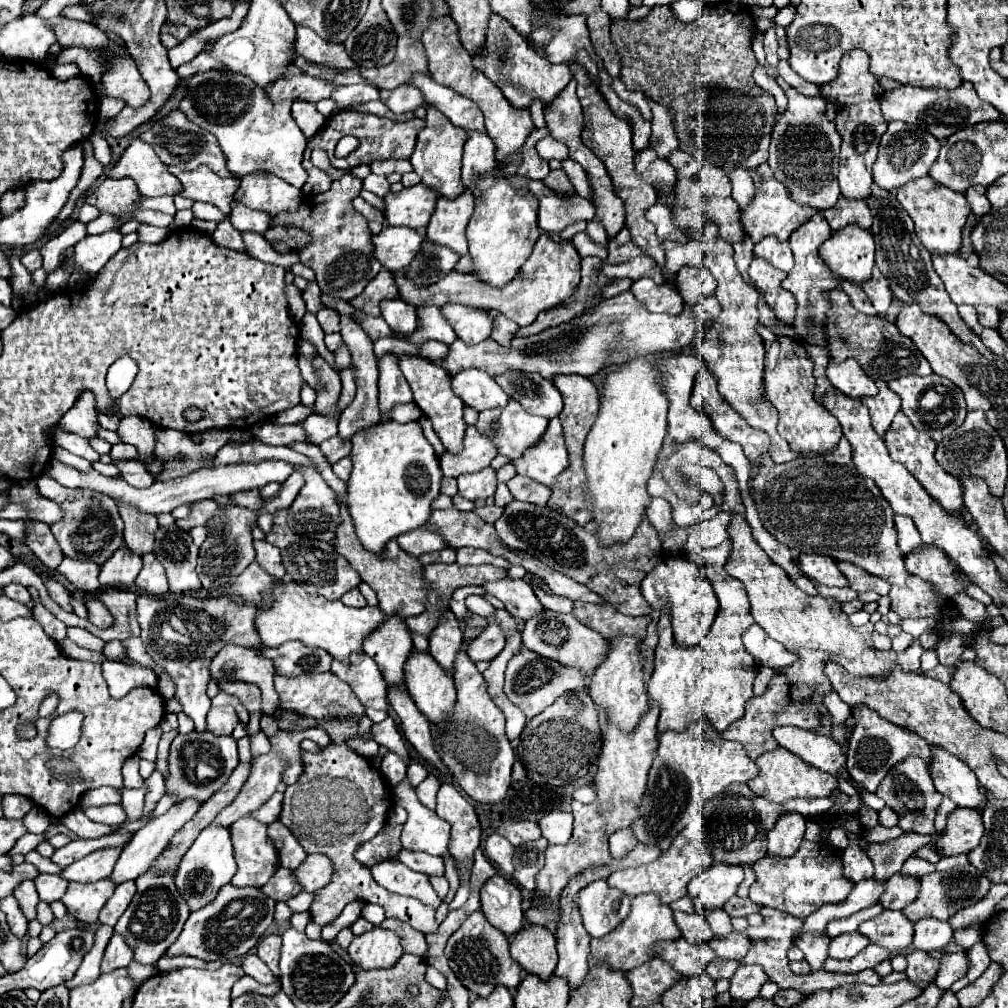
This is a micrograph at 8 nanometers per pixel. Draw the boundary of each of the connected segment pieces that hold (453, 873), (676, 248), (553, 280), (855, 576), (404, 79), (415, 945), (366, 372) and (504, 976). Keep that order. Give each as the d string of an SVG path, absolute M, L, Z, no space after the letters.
M444 856L443 859L445 863L445 877L448 879L450 887L450 891L448 892L447 896L443 901L445 901L446 903L450 903L454 898L457 889L460 886L460 880L459 875L457 874L457 871L454 867L453 858L451 856Z
M690 239L684 245L666 241L666 243L662 243L662 249L666 253L666 271L668 273L678 273L680 267L684 267L684 265L692 265L692 267L704 265L704 253L702 253L702 245L698 239Z
M542 233L538 237L528 261L520 267L518 275L502 289L490 287L474 275L462 275L456 271L448 273L442 281L428 287L416 287L410 279L404 277L404 273L396 273L396 285L400 289L400 297L414 307L422 305L442 307L446 303L462 303L480 309L496 309L504 317L510 317L520 327L530 325L540 311L560 305L564 299L568 299L578 287L578 281L580 281L580 255L576 247L570 241L552 241L548 233Z
M838 563L838 569L840 573L848 579L848 585L850 589L858 591L858 593L864 593L864 591L876 591L880 595L886 595L888 593L888 585L886 581L878 581L878 577L870 577L870 573L858 569L856 565L850 565L850 563Z
M402 35L398 39L396 57L390 65L382 69L362 69L362 77L366 77L366 83L375 85L380 90L410 83L414 73L428 75L428 59L422 41L414 41L408 35Z
M384 919L380 927L390 929L400 937L400 945L402 945L404 953L412 953L412 955L418 955L418 957L422 957L426 953L424 933L418 933L416 929L410 929L410 925L406 925L402 921L394 921L394 919Z
M342 317L342 339L352 355L352 365L354 365L354 375L356 377L356 394L354 401L342 411L340 415L340 423L338 423L338 429L340 429L340 437L342 439L350 439L356 431L364 429L366 425L376 425L380 423L380 409L378 409L378 359L374 355L374 345L370 341L370 337L364 333L364 329L350 317Z
M474 911L462 923L462 927L448 939L444 953L448 957L448 965L454 971L454 975L458 977L458 981L468 991L472 991L480 997L486 997L486 993L492 993L492 989L498 983L508 987L510 991L514 991L518 987L518 983L522 981L522 967L510 957L506 935L500 929L492 927L486 921L482 911Z

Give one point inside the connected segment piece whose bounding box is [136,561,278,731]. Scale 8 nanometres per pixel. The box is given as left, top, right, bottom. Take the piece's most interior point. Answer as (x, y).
(182, 633)

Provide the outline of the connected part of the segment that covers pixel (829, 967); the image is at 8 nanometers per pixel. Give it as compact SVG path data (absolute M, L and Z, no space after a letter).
M868 945L862 953L858 953L852 959L834 959L828 957L824 969L826 971L834 971L834 973L858 973L864 969L870 969L878 963L882 963L884 959L890 959L890 953L886 953L886 949L880 949L880 945Z

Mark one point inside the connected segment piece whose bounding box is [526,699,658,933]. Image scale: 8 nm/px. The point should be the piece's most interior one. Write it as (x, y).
(623, 766)

